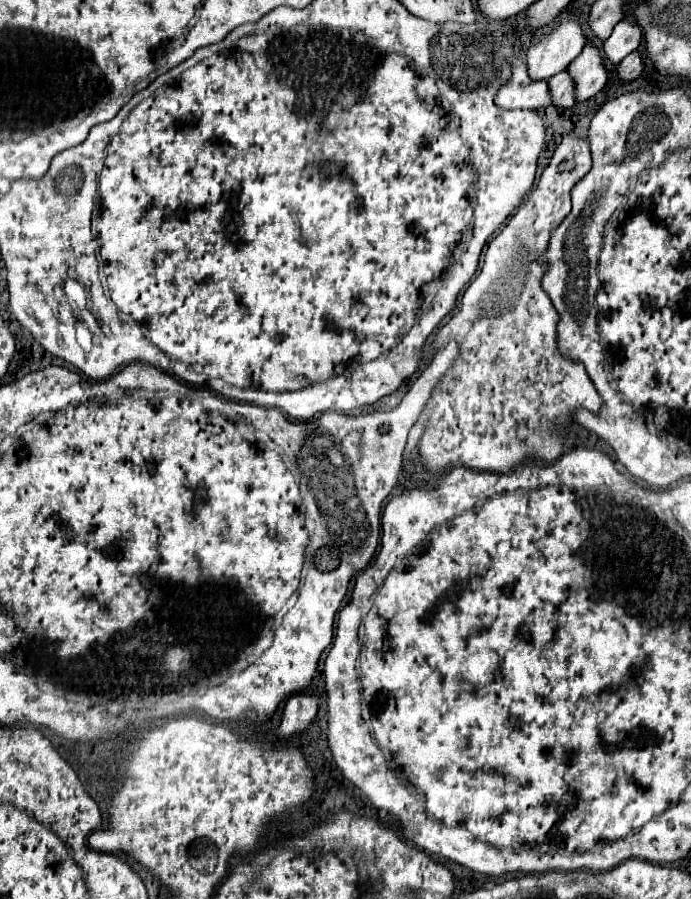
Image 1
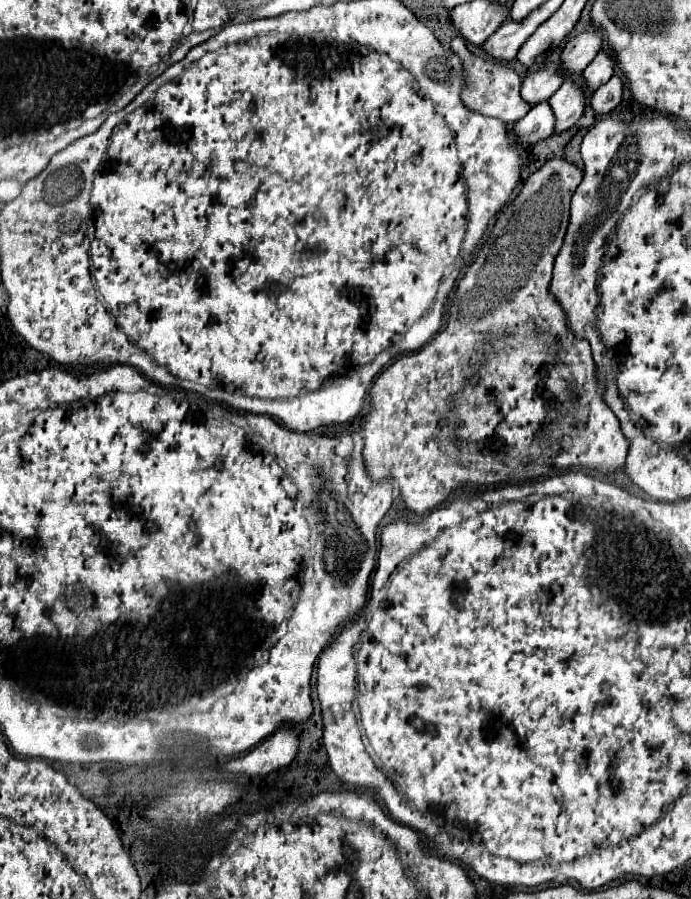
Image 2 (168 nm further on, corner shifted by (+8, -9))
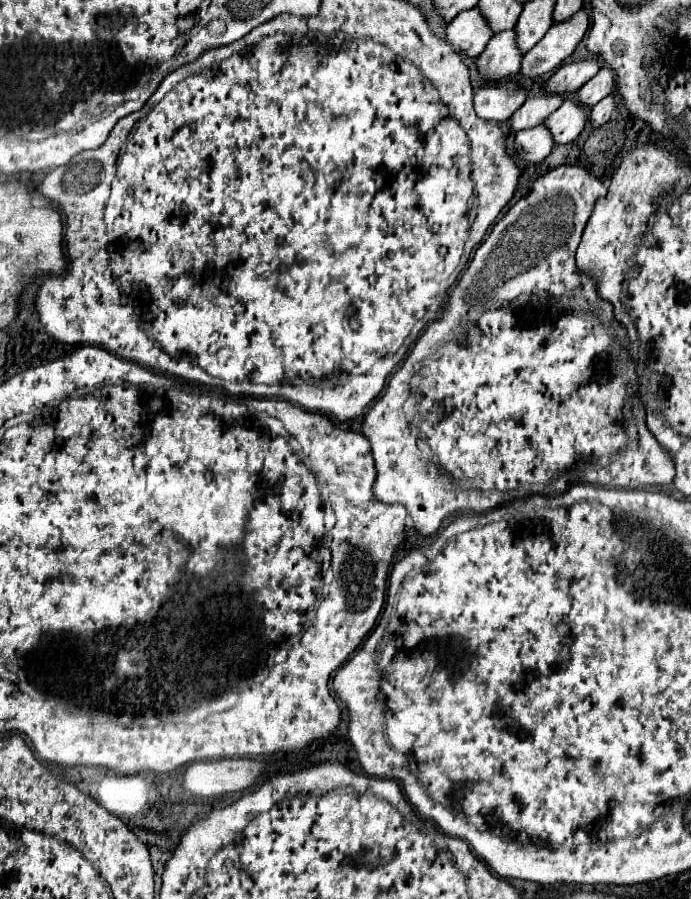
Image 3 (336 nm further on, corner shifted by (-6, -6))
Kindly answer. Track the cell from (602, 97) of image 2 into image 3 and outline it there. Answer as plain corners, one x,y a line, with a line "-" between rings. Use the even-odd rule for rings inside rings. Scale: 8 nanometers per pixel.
610,94
610,96
602,98
602,100
592,108
592,112
590,112
590,124
592,124
594,128
606,124
606,122
610,120
610,116
612,116
614,110
616,110
616,94

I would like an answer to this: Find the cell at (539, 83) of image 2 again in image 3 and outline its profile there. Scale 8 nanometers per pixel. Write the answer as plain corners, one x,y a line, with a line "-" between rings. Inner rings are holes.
542,94
542,96
528,98
528,100
524,102
524,106
518,108
518,112
510,118
512,132
524,130
524,128
532,128
532,126
540,124
540,122
546,120
562,102
564,102
564,94

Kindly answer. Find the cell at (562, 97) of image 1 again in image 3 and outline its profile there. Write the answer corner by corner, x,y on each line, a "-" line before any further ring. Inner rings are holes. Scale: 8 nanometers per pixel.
542,122
534,128
516,132
514,146
526,162
542,162
550,154
552,146
554,146
554,140
552,140
552,134
548,132
546,124

